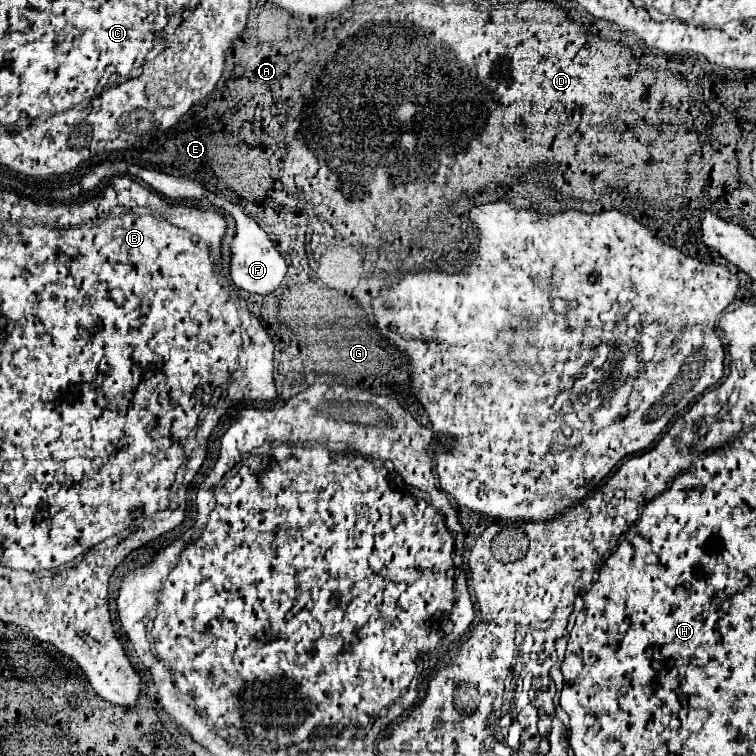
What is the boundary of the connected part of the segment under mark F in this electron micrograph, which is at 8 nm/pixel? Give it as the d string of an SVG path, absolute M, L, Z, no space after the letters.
M237 205L235 213L232 211L232 217L236 221L236 235L230 245L230 277L232 277L234 285L238 285L240 289L246 289L246 291L258 293L258 295L268 295L280 287L282 277L286 275L286 261L276 251L268 233L254 219L244 215L244 211Z

